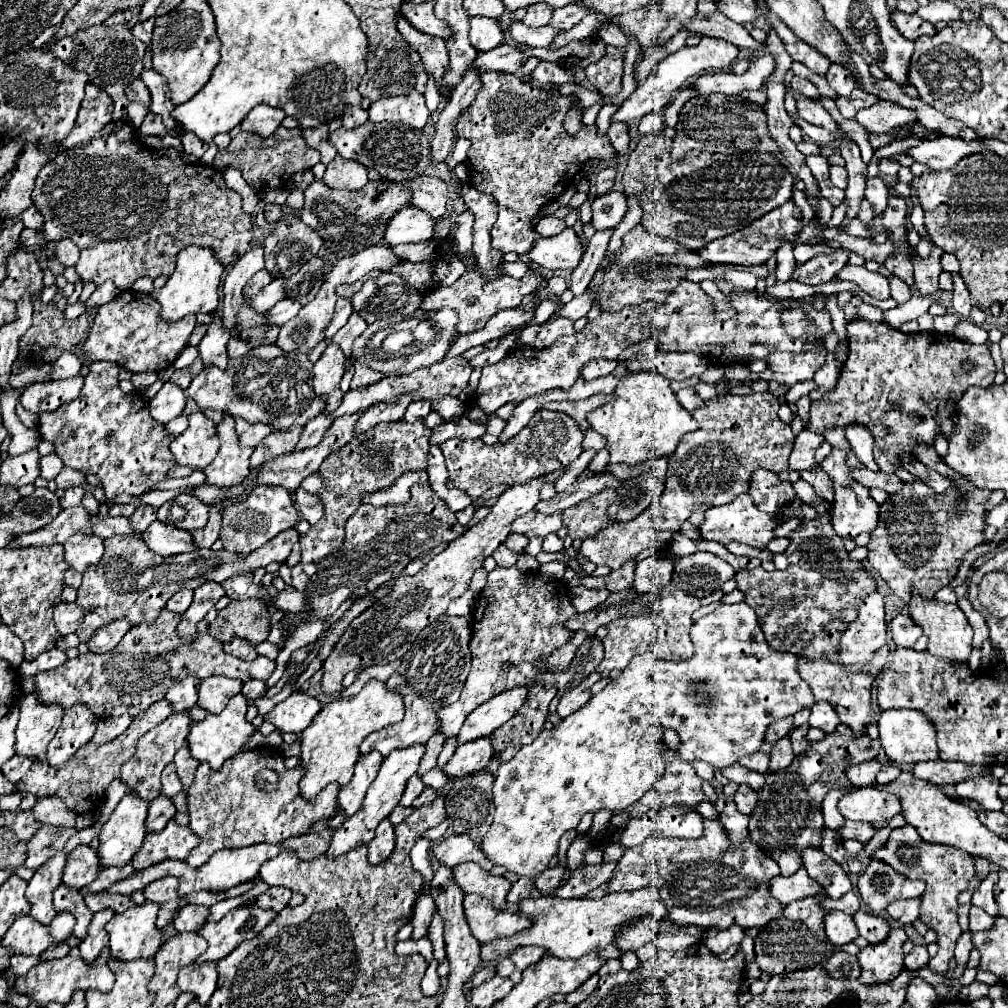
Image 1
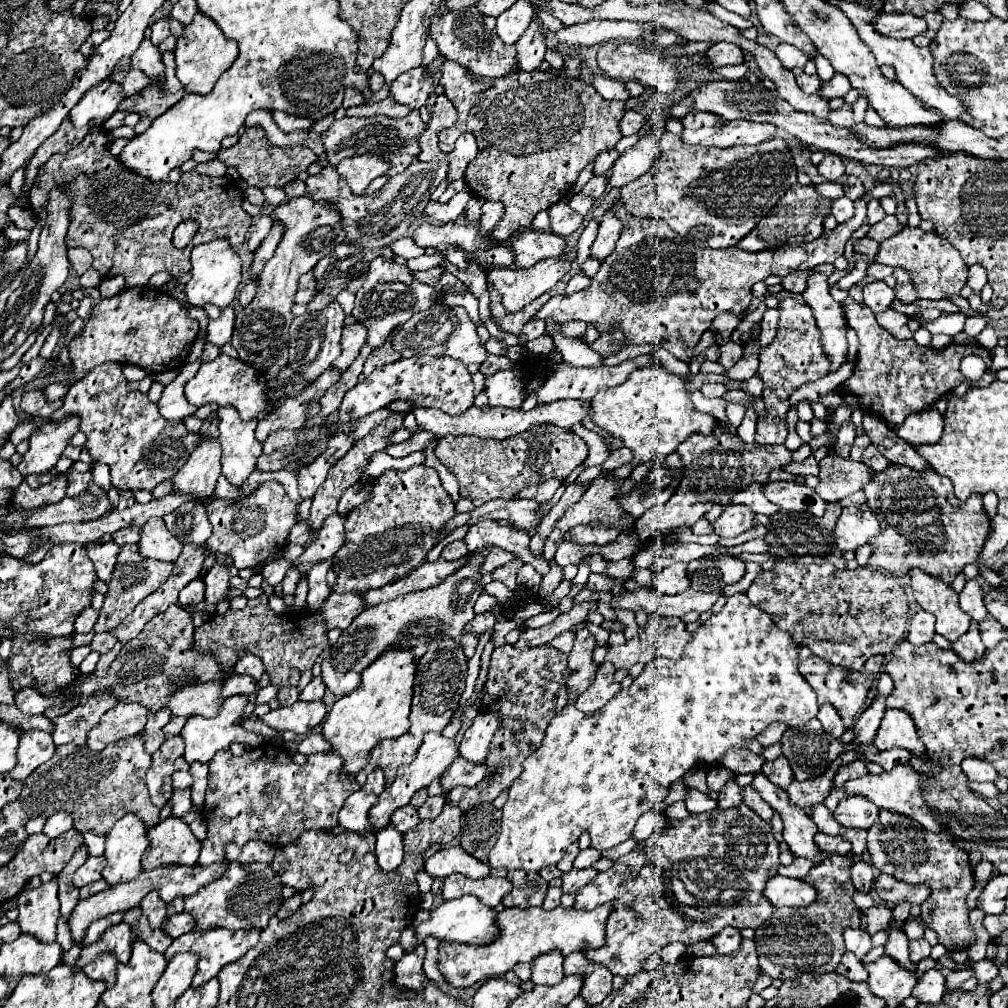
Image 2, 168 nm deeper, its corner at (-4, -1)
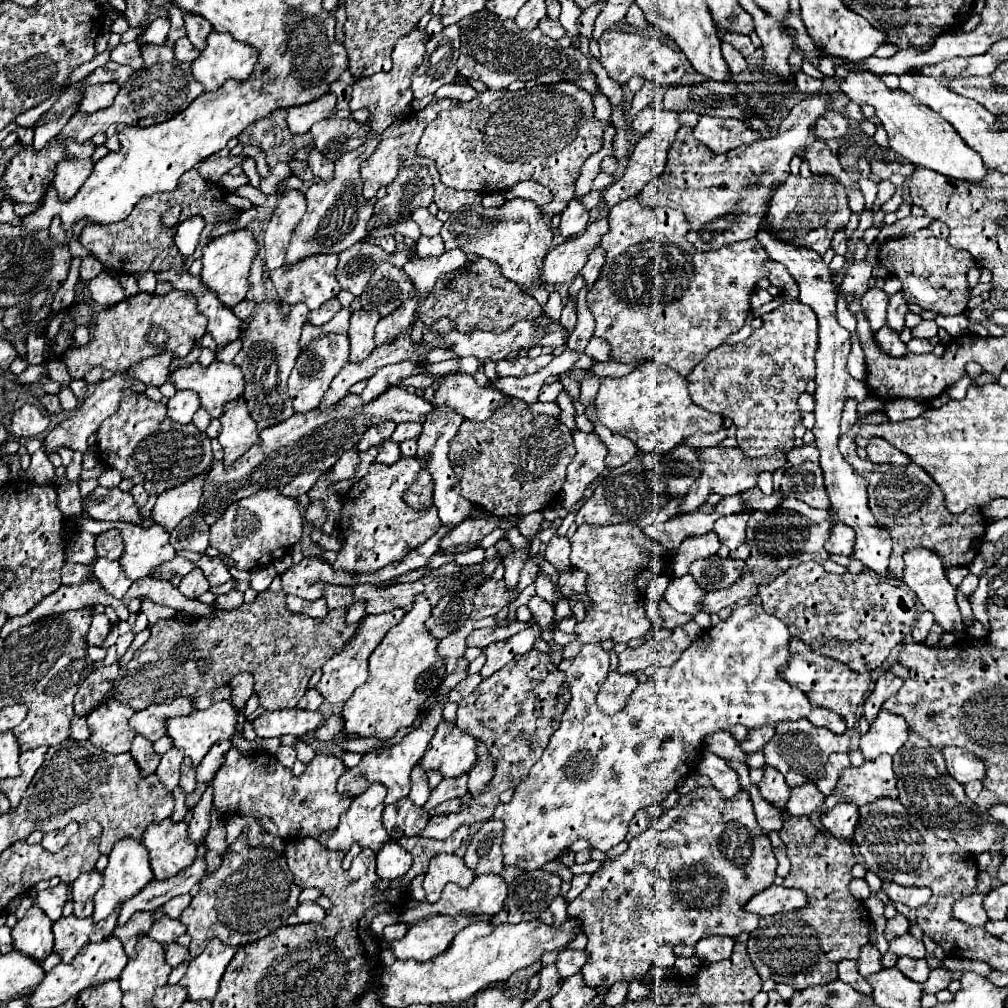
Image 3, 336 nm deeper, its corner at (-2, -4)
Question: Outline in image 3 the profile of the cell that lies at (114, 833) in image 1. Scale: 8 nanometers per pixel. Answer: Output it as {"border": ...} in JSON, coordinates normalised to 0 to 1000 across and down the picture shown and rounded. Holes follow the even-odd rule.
{"border":[[[124,831],[118,833],[112,841],[112,845],[108,847],[108,857],[102,865],[104,875],[100,879],[100,883],[94,887],[94,905],[92,905],[92,915],[96,917],[98,913],[106,911],[116,899],[120,899],[124,893],[132,891],[134,887],[138,887],[150,873],[152,873],[152,863],[148,859],[148,845],[144,843],[144,839],[134,833],[134,831]]]}

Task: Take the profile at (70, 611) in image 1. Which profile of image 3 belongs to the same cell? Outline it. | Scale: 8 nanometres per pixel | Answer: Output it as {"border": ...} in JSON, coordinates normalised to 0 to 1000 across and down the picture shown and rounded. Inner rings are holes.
{"border":[[[94,609],[92,617],[90,617],[90,623],[88,623],[88,629],[86,629],[88,641],[100,641],[102,635],[106,633],[108,625],[110,625],[108,621],[110,621],[110,617],[104,609]]]}

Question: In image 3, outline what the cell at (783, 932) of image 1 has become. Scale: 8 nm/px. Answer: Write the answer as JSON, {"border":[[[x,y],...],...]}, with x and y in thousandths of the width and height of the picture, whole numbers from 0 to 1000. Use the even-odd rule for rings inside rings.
{"border":[[[783,810],[777,815],[777,821],[773,823],[773,829],[781,841],[783,853],[785,853],[785,865],[778,871],[777,879],[782,880],[782,873],[787,873],[785,879],[800,886],[803,891],[801,899],[755,911],[753,919],[743,927],[741,944],[745,948],[745,954],[753,966],[755,972],[769,972],[777,976],[785,976],[793,982],[811,978],[811,976],[822,976],[830,972],[830,956],[834,952],[850,952],[854,938],[862,935],[862,919],[864,911],[860,901],[848,893],[842,885],[842,875],[846,873],[844,861],[848,859],[848,847],[846,847],[846,835],[838,831],[826,831],[813,821],[809,821],[803,813],[803,810]],[[793,873],[793,875],[791,875]],[[795,873],[801,873],[801,877],[794,877]]]}

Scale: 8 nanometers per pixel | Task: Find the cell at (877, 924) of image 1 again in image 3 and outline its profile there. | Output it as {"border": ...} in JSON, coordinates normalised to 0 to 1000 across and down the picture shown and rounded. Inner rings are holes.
{"border":[[[892,950],[890,960],[904,970],[906,974],[918,974],[922,970],[922,956],[920,952],[906,952],[906,950]]]}

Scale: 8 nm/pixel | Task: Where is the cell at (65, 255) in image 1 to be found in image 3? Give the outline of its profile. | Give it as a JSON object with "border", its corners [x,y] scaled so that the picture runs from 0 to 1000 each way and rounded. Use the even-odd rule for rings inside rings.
{"border":[[[88,254],[88,256],[82,258],[82,262],[80,262],[80,278],[82,278],[82,280],[92,278],[92,276],[98,274],[100,270],[102,270],[102,264],[100,264],[100,260],[98,260],[96,256]]]}

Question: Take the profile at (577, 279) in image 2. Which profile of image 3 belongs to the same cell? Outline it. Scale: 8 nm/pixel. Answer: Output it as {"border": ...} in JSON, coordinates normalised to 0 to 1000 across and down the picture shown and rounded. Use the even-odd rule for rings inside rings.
{"border":[[[563,298],[563,304],[559,306],[559,312],[557,312],[557,321],[568,329],[570,327],[570,321],[572,321],[572,310],[570,310],[570,302],[566,298]]]}

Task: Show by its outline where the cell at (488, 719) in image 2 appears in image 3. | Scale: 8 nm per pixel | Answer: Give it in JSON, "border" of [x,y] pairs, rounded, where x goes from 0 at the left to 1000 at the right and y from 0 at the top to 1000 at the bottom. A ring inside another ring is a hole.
{"border":[[[475,736],[473,740],[473,760],[469,760],[469,764],[465,766],[465,786],[469,790],[479,788],[483,776],[489,772],[491,766],[491,756],[485,750],[485,744],[479,736]]]}

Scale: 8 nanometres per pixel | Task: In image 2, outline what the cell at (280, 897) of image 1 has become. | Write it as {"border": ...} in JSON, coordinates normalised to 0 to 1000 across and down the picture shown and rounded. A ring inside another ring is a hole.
{"border":[[[293,886],[291,890],[283,892],[283,894],[277,898],[277,902],[275,902],[275,910],[285,910],[285,908],[289,908],[289,904],[293,904],[297,898],[299,898],[299,888]]]}

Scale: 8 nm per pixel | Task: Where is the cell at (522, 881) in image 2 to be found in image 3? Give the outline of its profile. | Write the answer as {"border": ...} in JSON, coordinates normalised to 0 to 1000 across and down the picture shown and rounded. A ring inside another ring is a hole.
{"border":[[[529,863],[515,867],[505,877],[505,889],[497,907],[489,909],[489,917],[533,913],[537,903],[541,903],[551,889],[555,889],[557,871],[541,863]]]}

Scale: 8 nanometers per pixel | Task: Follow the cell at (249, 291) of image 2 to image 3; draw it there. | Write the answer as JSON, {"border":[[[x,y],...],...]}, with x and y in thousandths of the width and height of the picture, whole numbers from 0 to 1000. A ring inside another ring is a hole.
{"border":[[[241,298],[241,300],[237,300],[237,302],[231,306],[231,310],[233,310],[233,313],[235,313],[237,317],[245,317],[245,315],[249,315],[249,313],[251,313],[253,304],[251,304],[251,300]]]}

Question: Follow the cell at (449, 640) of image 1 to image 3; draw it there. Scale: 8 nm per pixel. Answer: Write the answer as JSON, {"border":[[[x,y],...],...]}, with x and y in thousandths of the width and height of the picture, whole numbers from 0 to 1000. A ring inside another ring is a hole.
{"border":[[[424,702],[424,710],[420,712],[418,720],[416,720],[414,724],[410,724],[408,728],[404,728],[396,738],[392,738],[392,740],[388,740],[386,744],[380,744],[380,746],[362,748],[356,760],[342,764],[342,768],[340,768],[340,770],[336,772],[336,776],[334,776],[334,788],[352,792],[352,790],[360,788],[370,776],[376,776],[376,778],[380,778],[380,780],[384,782],[384,798],[390,798],[390,796],[394,796],[396,792],[406,790],[406,784],[408,784],[406,768],[408,768],[408,764],[416,758],[416,754],[420,752],[422,742],[426,740],[426,734],[430,732],[432,722],[434,722],[434,718],[436,718],[438,714],[439,714],[438,708],[428,708],[426,702]]]}

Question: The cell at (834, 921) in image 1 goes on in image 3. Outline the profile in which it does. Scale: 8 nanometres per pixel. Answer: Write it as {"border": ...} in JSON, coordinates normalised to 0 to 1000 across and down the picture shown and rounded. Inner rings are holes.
{"border":[[[866,937],[856,938],[856,940],[854,940],[854,948],[852,948],[852,952],[850,952],[850,956],[852,956],[852,966],[860,970],[860,968],[876,962],[874,950],[876,950],[874,944],[872,944]]]}

